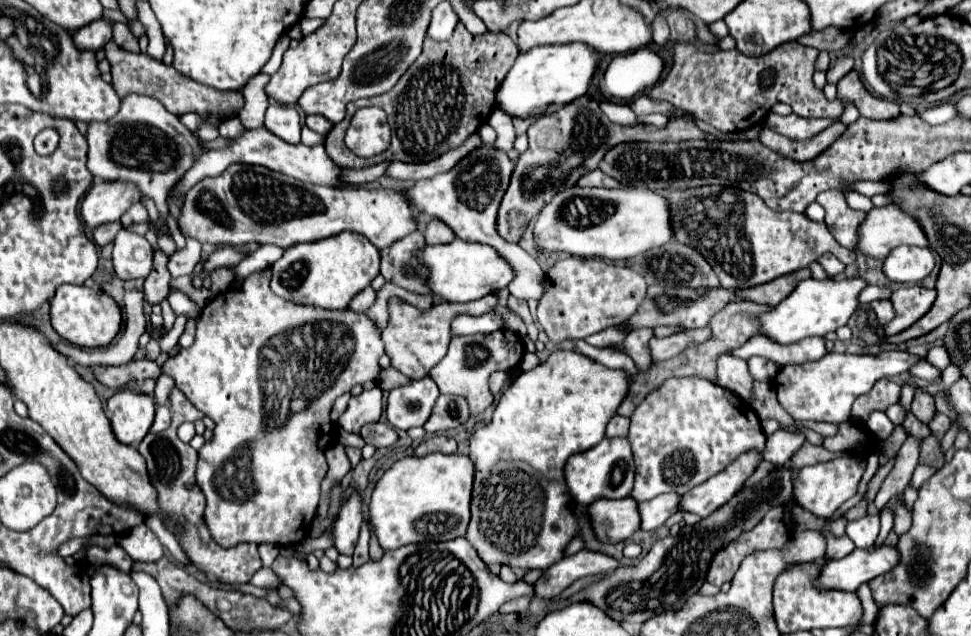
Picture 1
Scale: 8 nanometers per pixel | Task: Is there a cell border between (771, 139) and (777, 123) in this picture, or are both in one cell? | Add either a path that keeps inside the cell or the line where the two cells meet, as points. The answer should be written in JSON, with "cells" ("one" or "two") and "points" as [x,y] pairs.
{"cells":"two","points":[[763,127],[776,131],[776,133],[784,135],[784,137],[803,141],[812,139],[820,131],[824,131],[824,129],[838,122]]}

